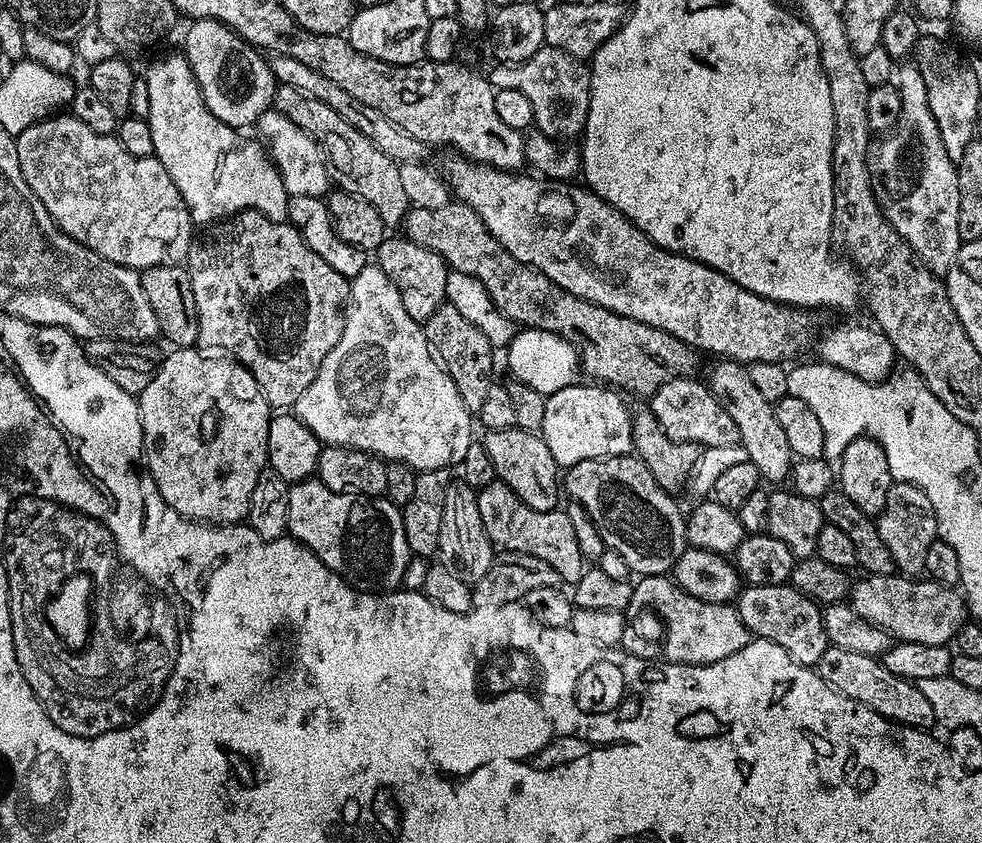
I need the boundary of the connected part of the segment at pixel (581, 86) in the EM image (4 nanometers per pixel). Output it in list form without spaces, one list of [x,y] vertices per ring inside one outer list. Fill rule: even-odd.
[[[543,46],[536,54],[526,58],[520,64],[497,63],[493,72],[487,73],[488,81],[495,89],[522,90],[526,98],[530,98],[530,106],[534,106],[535,127],[544,136],[551,136],[565,142],[579,137],[586,126],[586,114],[590,110],[590,68],[583,60],[577,60],[570,53],[561,49]]]

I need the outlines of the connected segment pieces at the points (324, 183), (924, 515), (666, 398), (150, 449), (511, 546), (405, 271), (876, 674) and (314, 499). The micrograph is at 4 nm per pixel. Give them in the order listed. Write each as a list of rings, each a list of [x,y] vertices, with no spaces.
[[[269,110],[257,118],[254,131],[257,132],[255,135],[260,143],[266,146],[266,151],[282,178],[282,186],[286,186],[289,196],[327,197],[330,181],[324,161],[324,151],[313,136],[302,130],[302,126],[294,126],[294,122],[286,118],[286,114]]]
[[[893,482],[890,494],[886,494],[886,506],[875,517],[875,521],[882,542],[886,542],[890,558],[894,558],[896,572],[909,578],[919,577],[926,566],[926,554],[931,544],[938,539],[936,515],[934,506],[930,506],[930,498],[926,498],[918,486]]]
[[[677,376],[666,382],[650,398],[654,418],[670,438],[678,442],[690,442],[704,448],[710,446],[730,446],[739,441],[739,432],[734,421],[717,400],[707,383],[699,384],[696,378]]]
[[[196,346],[172,348],[169,353],[161,359],[150,386],[138,397],[144,435],[143,463],[154,478],[154,486],[158,486],[158,494],[178,514],[217,526],[239,524],[247,517],[258,474],[268,467],[270,409],[266,398],[258,382],[227,355],[209,354]]]
[[[500,479],[479,489],[476,501],[478,514],[482,514],[482,526],[486,526],[486,534],[497,549],[530,554],[534,558],[542,558],[542,562],[550,562],[565,585],[574,586],[578,578],[582,578],[586,559],[578,548],[578,537],[574,534],[574,526],[567,511],[543,512],[531,509]]]
[[[389,235],[382,242],[382,246],[378,246],[378,250],[374,253],[374,260],[380,265],[386,278],[394,282],[402,298],[402,306],[406,306],[406,314],[410,314],[410,318],[421,322],[426,321],[430,318],[430,314],[434,314],[434,310],[438,310],[445,304],[446,282],[450,269],[444,259],[430,249],[414,243],[403,235]]]
[[[828,647],[822,658],[814,666],[816,673],[842,694],[862,702],[897,724],[905,724],[911,728],[931,729],[936,724],[934,709],[922,694],[919,683],[904,680],[898,674],[890,674],[886,666],[875,656],[854,654],[851,650]]]
[[[319,478],[300,480],[297,484],[291,485],[288,497],[288,532],[291,539],[305,544],[324,565],[349,582],[367,586],[372,590],[396,590],[401,587],[406,566],[411,562],[413,555],[406,546],[404,513],[391,500],[332,492]]]

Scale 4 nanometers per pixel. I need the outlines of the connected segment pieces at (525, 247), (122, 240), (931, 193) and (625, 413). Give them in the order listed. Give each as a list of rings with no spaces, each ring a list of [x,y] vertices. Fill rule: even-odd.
[[[448,155],[452,156],[445,158],[442,175],[451,195],[459,203],[470,206],[474,214],[482,218],[486,230],[490,230],[490,234],[494,234],[494,238],[498,238],[500,245],[510,250],[518,262],[546,274],[546,278],[562,286],[562,290],[626,318],[634,318],[638,322],[669,332],[693,350],[713,352],[713,357],[736,360],[747,366],[754,363],[787,362],[808,343],[808,347],[813,343],[812,320],[808,317],[811,315],[805,309],[762,298],[702,262],[681,256],[679,252],[667,252],[665,248],[659,248],[618,209],[598,198],[598,194],[594,194],[591,188],[576,182],[537,178],[535,175],[520,176],[524,174],[491,168],[489,164],[479,164],[467,156]]]
[[[53,114],[47,120],[39,120],[34,126],[22,130],[22,134],[15,137],[15,142],[18,150],[18,166],[22,170],[22,178],[26,178],[26,186],[30,186],[30,190],[34,190],[38,202],[42,202],[42,206],[46,206],[52,221],[71,240],[77,240],[82,246],[94,250],[94,254],[98,254],[110,262],[137,270],[167,264],[183,265],[187,261],[188,251],[194,239],[192,216],[188,213],[186,202],[182,202],[182,194],[178,194],[178,186],[174,186],[174,178],[170,178],[170,174],[166,174],[166,168],[162,166],[162,162],[158,162],[158,158],[154,154],[146,158],[134,158],[134,154],[129,154],[122,147],[122,142],[116,140],[115,135],[94,134],[94,130],[90,130],[90,126],[78,122],[78,118],[74,118],[71,114]]]
[[[912,62],[901,63],[895,69],[894,83],[902,98],[902,114],[898,114],[896,127],[881,135],[869,151],[872,193],[890,226],[902,234],[916,257],[932,272],[946,274],[962,243],[958,234],[957,161],[951,160],[942,146],[920,69]]]
[[[577,382],[546,397],[546,414],[542,414],[539,434],[553,454],[560,470],[572,468],[583,460],[597,460],[607,456],[627,456],[632,447],[632,412],[624,405],[625,397],[619,391],[596,382]]]

